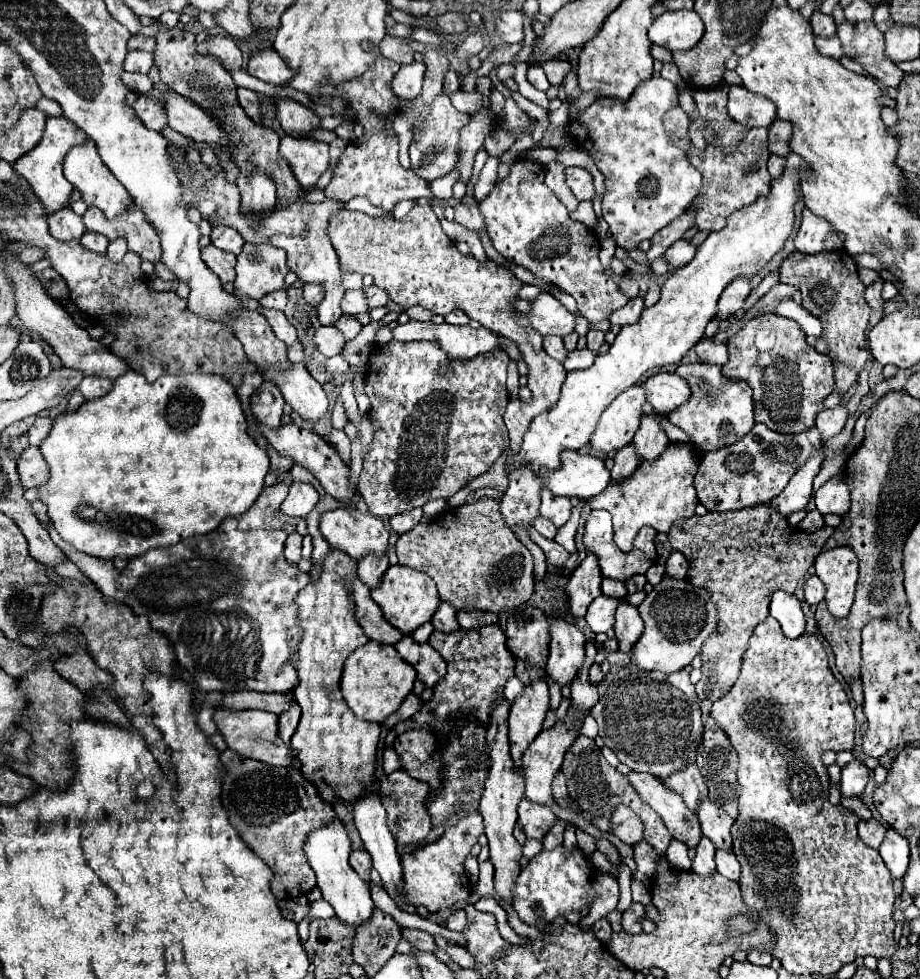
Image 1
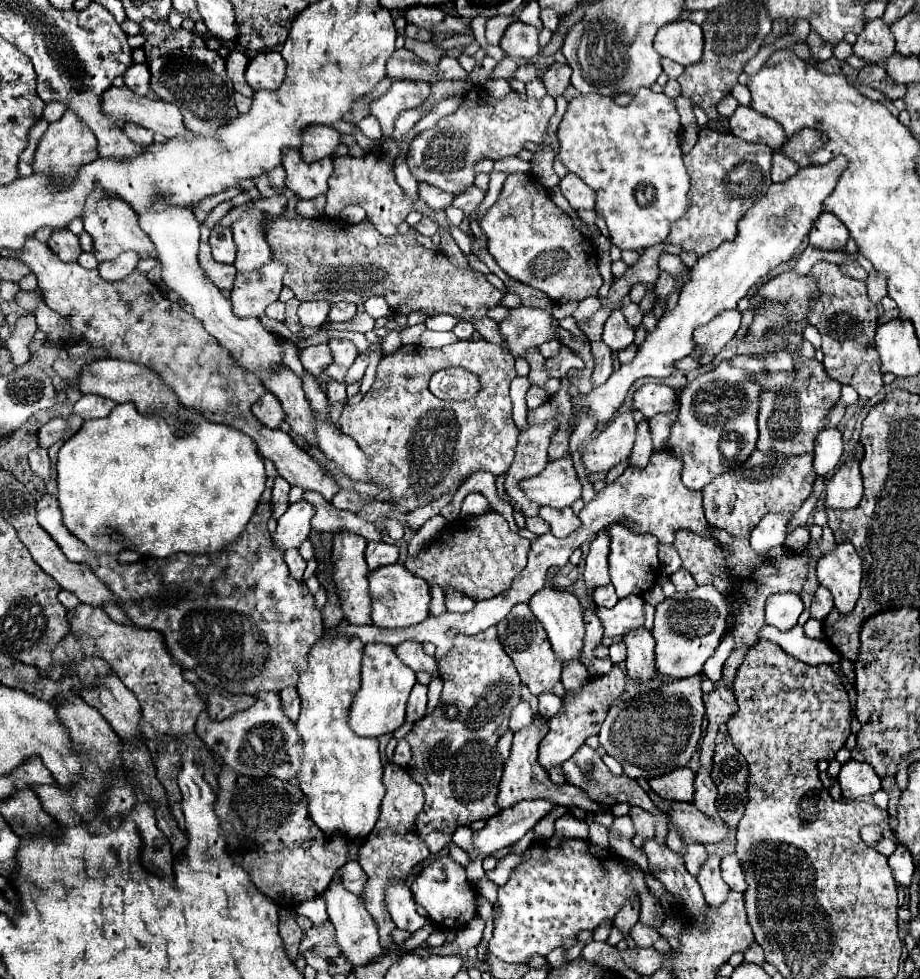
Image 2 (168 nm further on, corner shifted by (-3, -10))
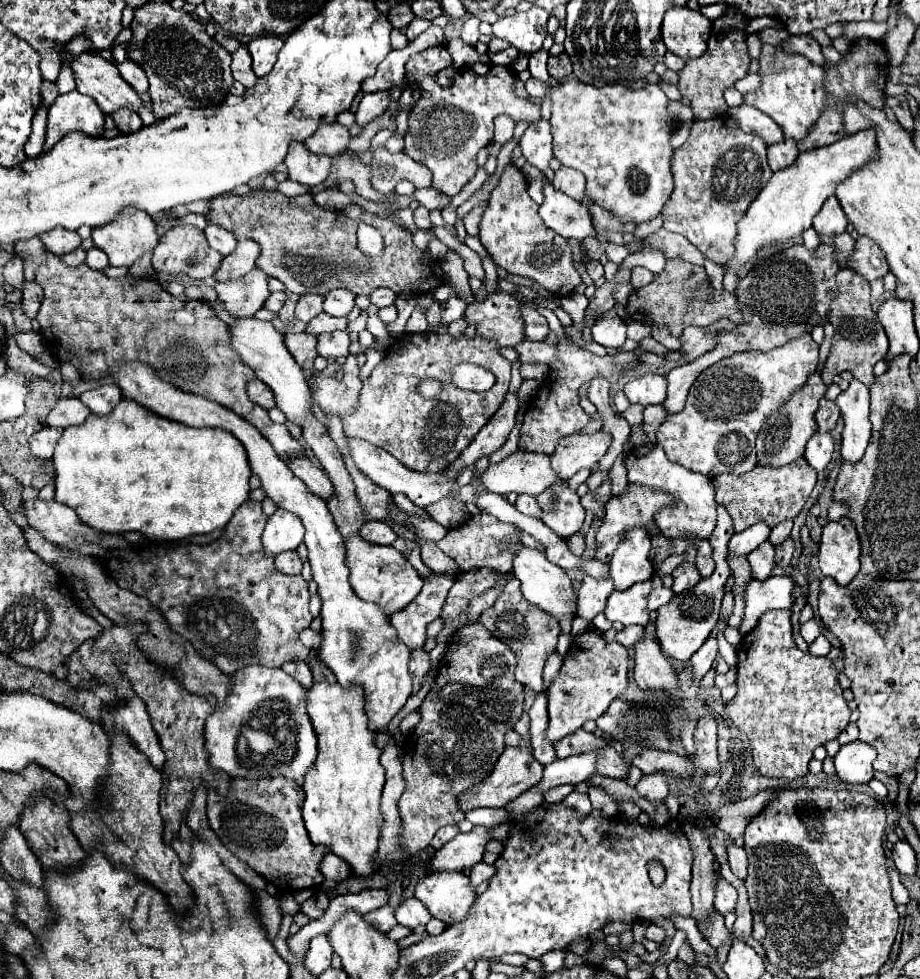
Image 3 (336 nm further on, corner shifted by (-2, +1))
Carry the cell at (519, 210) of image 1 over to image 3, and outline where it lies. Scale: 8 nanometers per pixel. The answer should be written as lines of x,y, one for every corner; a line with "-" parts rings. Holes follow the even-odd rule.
509,164
493,188
479,224
479,240
493,262
509,274
533,278
555,296
567,296
579,286
581,276
573,266
573,254
563,236
547,228
537,214
537,204
527,194
527,180
519,168

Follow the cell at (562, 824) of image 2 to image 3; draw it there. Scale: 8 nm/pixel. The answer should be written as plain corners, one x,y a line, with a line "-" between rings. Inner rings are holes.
571,792
565,800
563,800
565,806
581,812
581,814
589,814
591,812
591,802
589,802
589,796
587,794
579,794
579,792

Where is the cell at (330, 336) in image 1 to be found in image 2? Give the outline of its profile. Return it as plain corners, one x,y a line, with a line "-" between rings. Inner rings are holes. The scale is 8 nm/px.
312,345
312,347
306,347
300,351
300,361
304,365
304,369
312,375
320,375
326,371
326,367
330,363
334,363
332,359
332,351
328,345

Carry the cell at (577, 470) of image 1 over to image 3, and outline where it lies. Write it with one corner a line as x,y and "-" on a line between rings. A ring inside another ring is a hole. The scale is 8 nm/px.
517,450
497,464
489,464
479,480
489,492
497,494
531,494
537,496
545,488
553,486
559,476
551,468
547,454
533,454

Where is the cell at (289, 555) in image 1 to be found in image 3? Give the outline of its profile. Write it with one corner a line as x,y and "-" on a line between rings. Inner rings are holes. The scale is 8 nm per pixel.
283,552
281,556
275,556
275,568
283,574
301,574
301,558
297,552

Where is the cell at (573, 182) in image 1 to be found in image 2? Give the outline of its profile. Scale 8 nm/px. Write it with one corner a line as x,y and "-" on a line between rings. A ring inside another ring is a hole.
568,173
560,181
560,191
568,199
568,203
578,211
578,209
594,209
596,207
596,191
586,185
578,175

